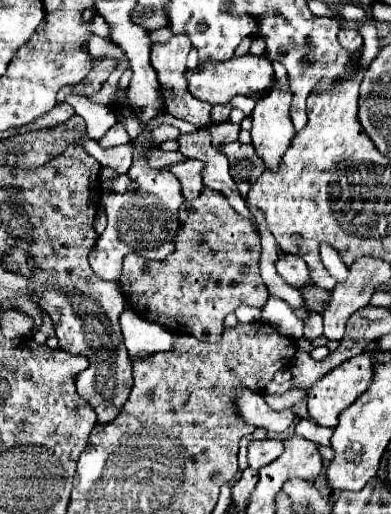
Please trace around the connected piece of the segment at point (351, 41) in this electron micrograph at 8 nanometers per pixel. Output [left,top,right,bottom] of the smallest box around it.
[338,28,362,52]

